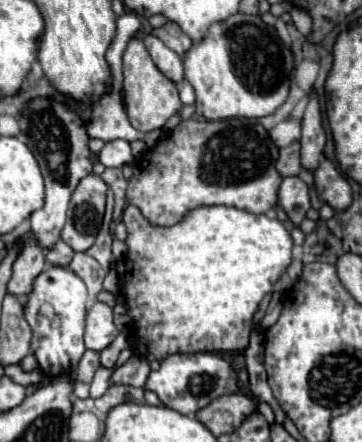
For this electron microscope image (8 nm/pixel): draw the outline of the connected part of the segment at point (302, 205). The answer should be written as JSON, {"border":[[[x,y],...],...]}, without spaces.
{"border":[[[284,177],[278,193],[280,201],[278,205],[288,213],[288,217],[300,225],[302,219],[306,217],[306,211],[310,209],[310,195],[308,195],[308,185],[298,177]]]}

